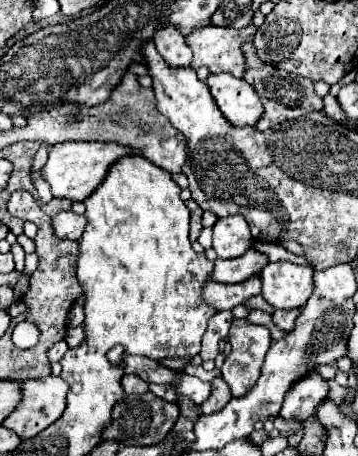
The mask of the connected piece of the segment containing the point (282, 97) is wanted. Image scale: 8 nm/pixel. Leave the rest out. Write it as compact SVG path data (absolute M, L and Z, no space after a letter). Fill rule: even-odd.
M252 42L242 44L242 54L246 58L246 72L244 72L244 80L250 82L254 86L254 90L260 96L260 102L264 106L264 114L258 120L258 124L254 126L256 130L268 130L274 128L278 124L282 124L284 120L290 118L298 118L304 114L310 114L314 110L322 110L322 98L316 96L314 92L314 84L302 76L294 76L290 72L280 72L268 64L264 64L262 60L256 58L256 50L252 46Z

